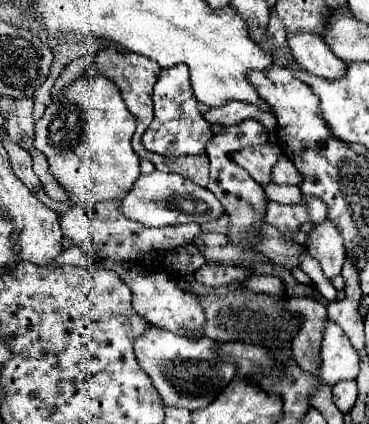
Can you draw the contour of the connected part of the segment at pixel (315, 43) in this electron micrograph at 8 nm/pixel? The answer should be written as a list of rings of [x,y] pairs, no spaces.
[[[299,32],[287,36],[287,42],[297,64],[301,64],[301,68],[305,68],[307,72],[313,72],[315,76],[321,76],[325,80],[339,80],[345,74],[345,62],[337,60],[337,56],[331,52],[325,40],[321,40],[321,36]]]

